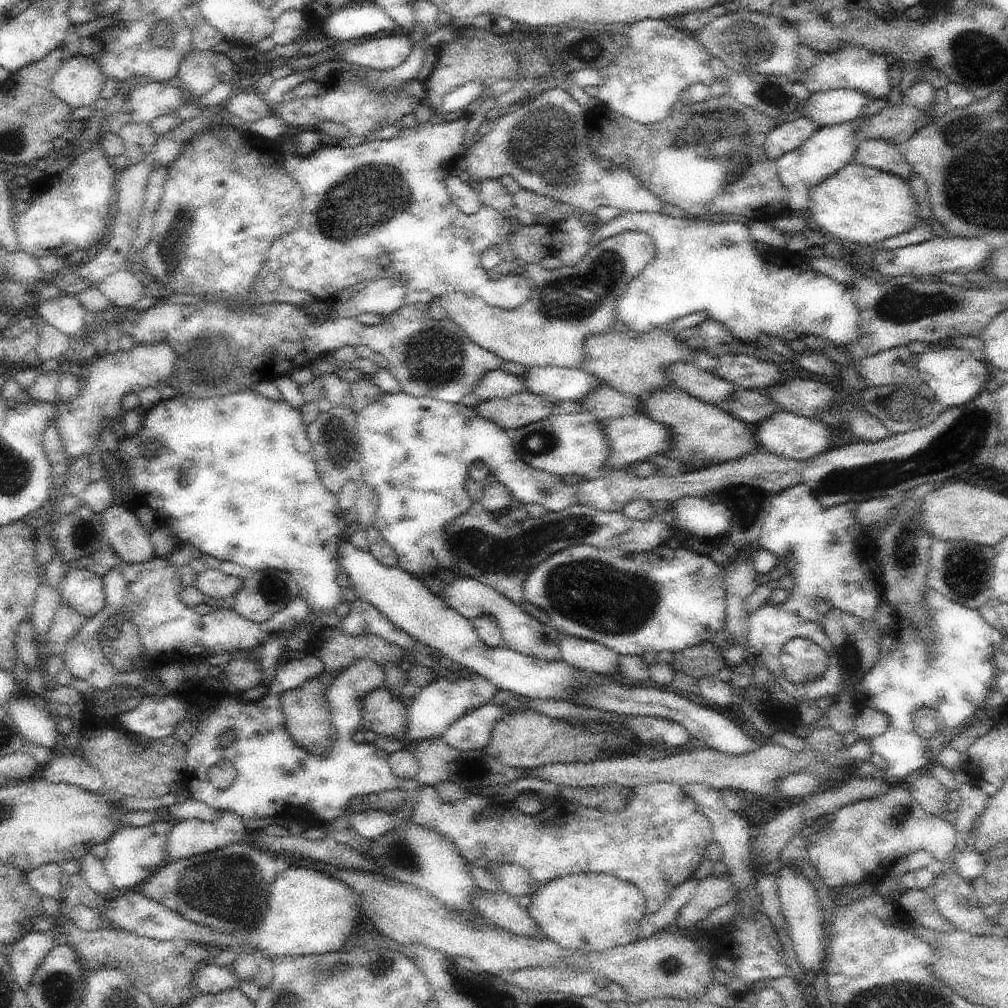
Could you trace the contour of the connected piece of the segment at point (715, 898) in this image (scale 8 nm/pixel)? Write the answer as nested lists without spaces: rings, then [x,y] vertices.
[[[729,873],[724,878],[708,875],[699,881],[694,896],[679,910],[674,925],[680,931],[692,928],[697,922],[706,918],[714,908],[733,900],[735,894],[735,886]]]

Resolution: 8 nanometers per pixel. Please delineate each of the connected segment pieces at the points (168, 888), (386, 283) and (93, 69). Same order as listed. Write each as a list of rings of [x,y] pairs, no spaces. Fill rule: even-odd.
[[[244,841],[190,859],[167,861],[143,882],[141,893],[194,924],[240,936],[261,924],[277,871],[270,853]]]
[[[404,276],[379,278],[368,283],[356,296],[344,304],[337,303],[337,317],[356,317],[363,312],[374,312],[388,317],[404,305],[409,292]]]
[[[67,56],[51,80],[51,91],[74,111],[101,98],[107,77],[91,57]]]

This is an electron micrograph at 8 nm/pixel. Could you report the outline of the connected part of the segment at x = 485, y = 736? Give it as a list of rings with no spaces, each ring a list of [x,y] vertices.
[[[516,697],[504,707],[486,703],[452,724],[443,737],[450,746],[461,751],[484,750],[490,744],[491,732],[498,719],[520,707],[526,707],[525,703]]]

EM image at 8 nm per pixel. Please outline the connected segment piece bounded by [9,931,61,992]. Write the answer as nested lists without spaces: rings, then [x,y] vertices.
[[[30,931],[14,944],[9,959],[13,974],[24,992],[30,990],[30,983],[45,956],[59,943],[61,940],[50,932]]]

